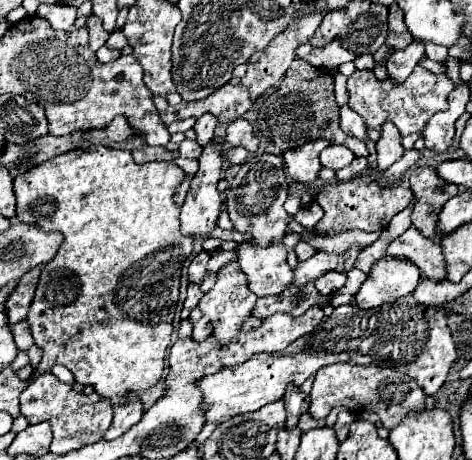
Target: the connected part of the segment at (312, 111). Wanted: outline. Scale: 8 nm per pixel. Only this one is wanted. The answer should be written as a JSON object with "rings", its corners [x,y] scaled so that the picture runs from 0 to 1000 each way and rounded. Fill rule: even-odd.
{"rings":[[[625,137],[578,198],[553,207],[536,224],[519,246],[519,259],[536,272],[544,293],[578,307],[595,333],[667,302],[693,302],[701,315],[731,315],[752,333],[752,341],[782,337],[769,307],[735,298],[718,276],[718,228],[706,211],[706,167],[672,146],[650,146],[646,137]]]}

